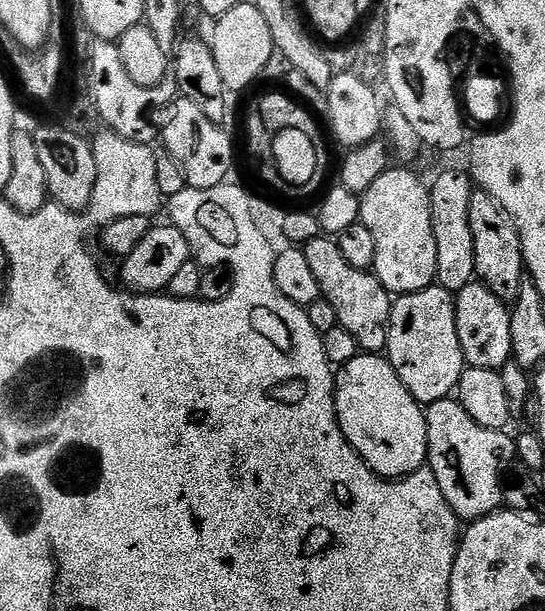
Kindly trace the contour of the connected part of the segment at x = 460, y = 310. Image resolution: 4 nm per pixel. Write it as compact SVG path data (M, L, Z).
M471 282L455 294L455 315L457 340L461 340L463 361L468 367L500 371L512 361L513 336L509 332L511 312L508 303L489 292L484 282Z

